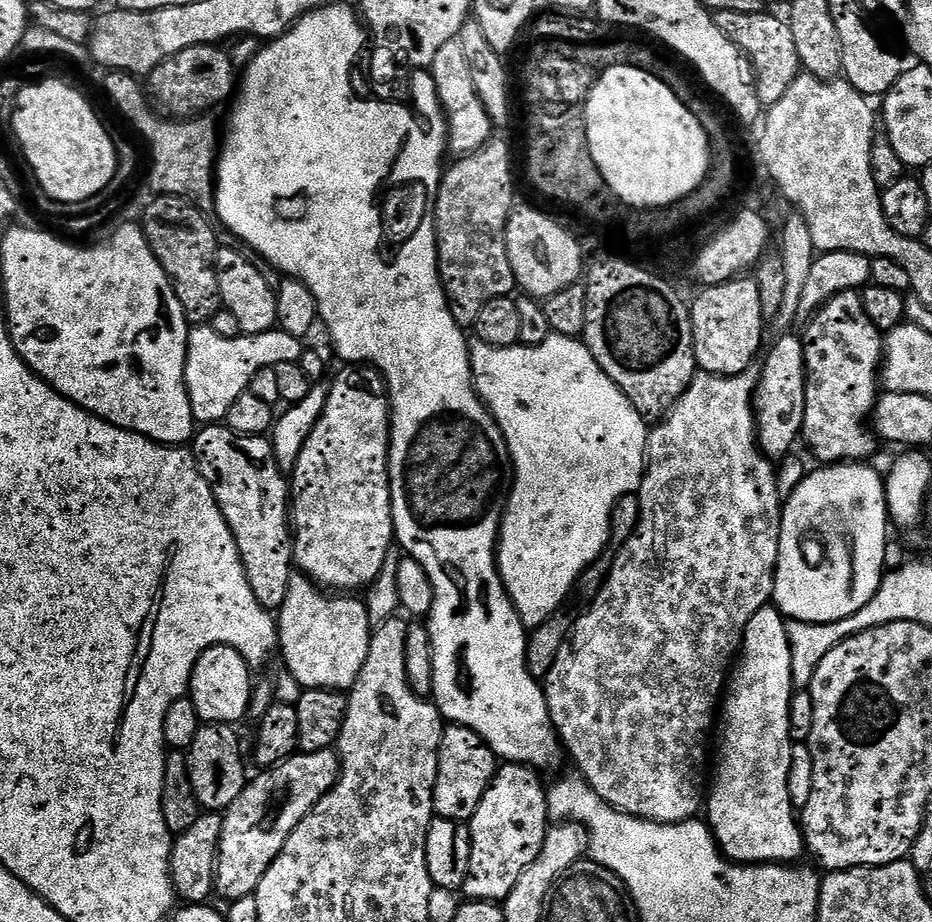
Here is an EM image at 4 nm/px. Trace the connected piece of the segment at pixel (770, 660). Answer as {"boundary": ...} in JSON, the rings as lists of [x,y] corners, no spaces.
{"boundary":[[[763,608],[754,614],[754,618],[750,618],[738,656],[726,684],[722,715],[718,720],[720,745],[714,748],[714,771],[710,776],[710,791],[706,796],[706,823],[712,829],[716,844],[729,861],[737,864],[791,865],[799,861],[796,859],[800,855],[805,855],[806,845],[797,813],[792,807],[788,785],[794,743],[790,734],[790,702],[794,685],[790,670],[788,625],[779,608]]]}

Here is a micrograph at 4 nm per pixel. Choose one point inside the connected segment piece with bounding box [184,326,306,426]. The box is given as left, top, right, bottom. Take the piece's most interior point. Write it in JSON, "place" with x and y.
{"place":[216,371]}

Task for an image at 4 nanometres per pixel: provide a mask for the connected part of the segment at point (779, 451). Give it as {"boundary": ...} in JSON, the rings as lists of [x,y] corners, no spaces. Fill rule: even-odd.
{"boundary":[[[780,334],[758,368],[754,393],[754,411],[760,451],[773,462],[779,462],[793,451],[802,436],[802,414],[806,400],[804,377],[804,341],[799,335]]]}

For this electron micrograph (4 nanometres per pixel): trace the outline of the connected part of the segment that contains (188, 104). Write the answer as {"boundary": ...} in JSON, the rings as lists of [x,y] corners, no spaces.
{"boundary":[[[199,44],[166,58],[146,77],[146,95],[165,117],[174,120],[190,120],[211,113],[215,104],[231,101],[238,88],[238,68],[214,44]]]}

